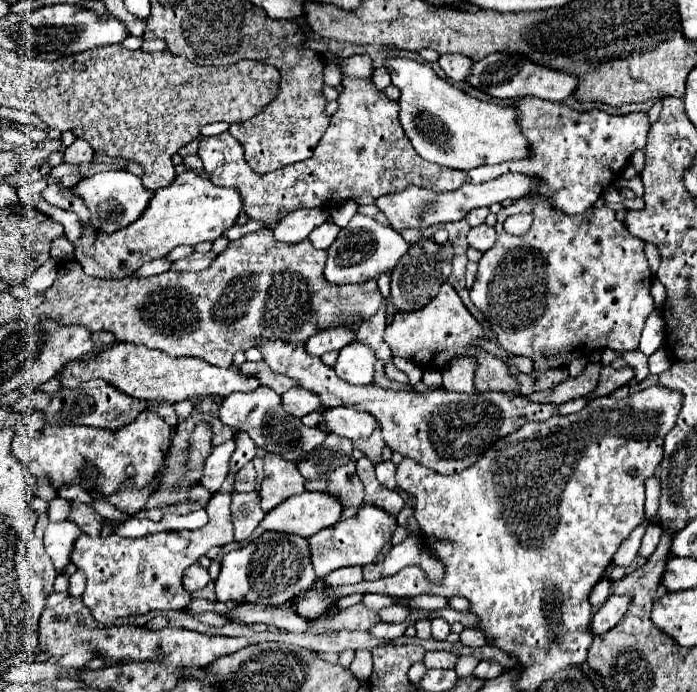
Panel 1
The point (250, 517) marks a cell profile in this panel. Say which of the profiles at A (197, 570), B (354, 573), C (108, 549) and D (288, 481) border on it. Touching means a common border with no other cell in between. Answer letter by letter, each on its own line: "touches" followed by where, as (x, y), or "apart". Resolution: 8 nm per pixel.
A: apart
B: apart
C: touches (233, 531)
D: touches (259, 503)

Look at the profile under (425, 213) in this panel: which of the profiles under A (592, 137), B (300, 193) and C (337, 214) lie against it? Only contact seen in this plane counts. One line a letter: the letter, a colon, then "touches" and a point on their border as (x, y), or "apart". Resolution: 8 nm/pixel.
A: touches (504, 174)
B: touches (423, 186)
C: apart

